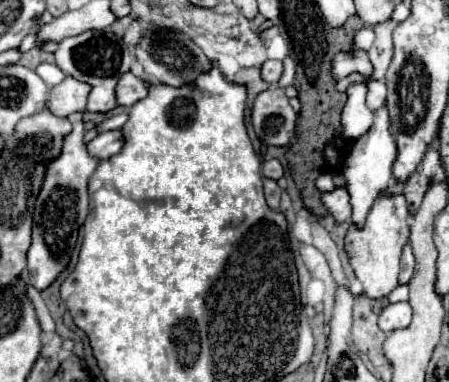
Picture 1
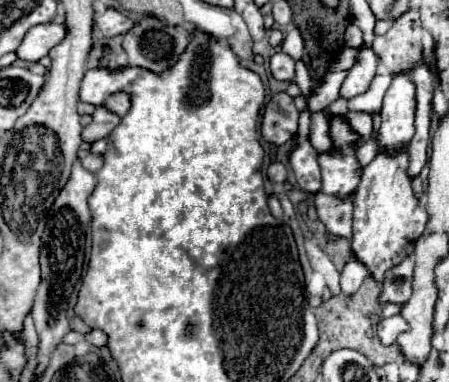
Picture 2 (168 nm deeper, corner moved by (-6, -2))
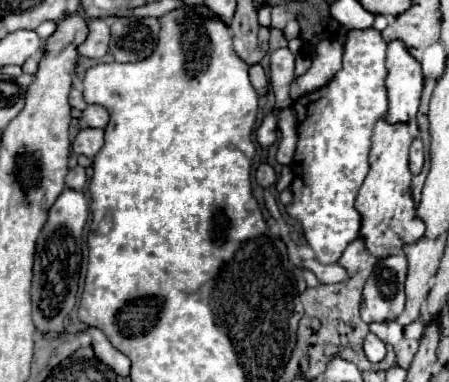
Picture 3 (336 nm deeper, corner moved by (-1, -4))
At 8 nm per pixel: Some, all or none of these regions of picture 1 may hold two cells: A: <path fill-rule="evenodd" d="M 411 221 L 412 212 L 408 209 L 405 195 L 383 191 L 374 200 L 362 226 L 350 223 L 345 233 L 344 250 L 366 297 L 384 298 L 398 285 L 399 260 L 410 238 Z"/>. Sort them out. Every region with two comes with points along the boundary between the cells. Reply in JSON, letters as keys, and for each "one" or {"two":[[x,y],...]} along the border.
{"A":"one"}

